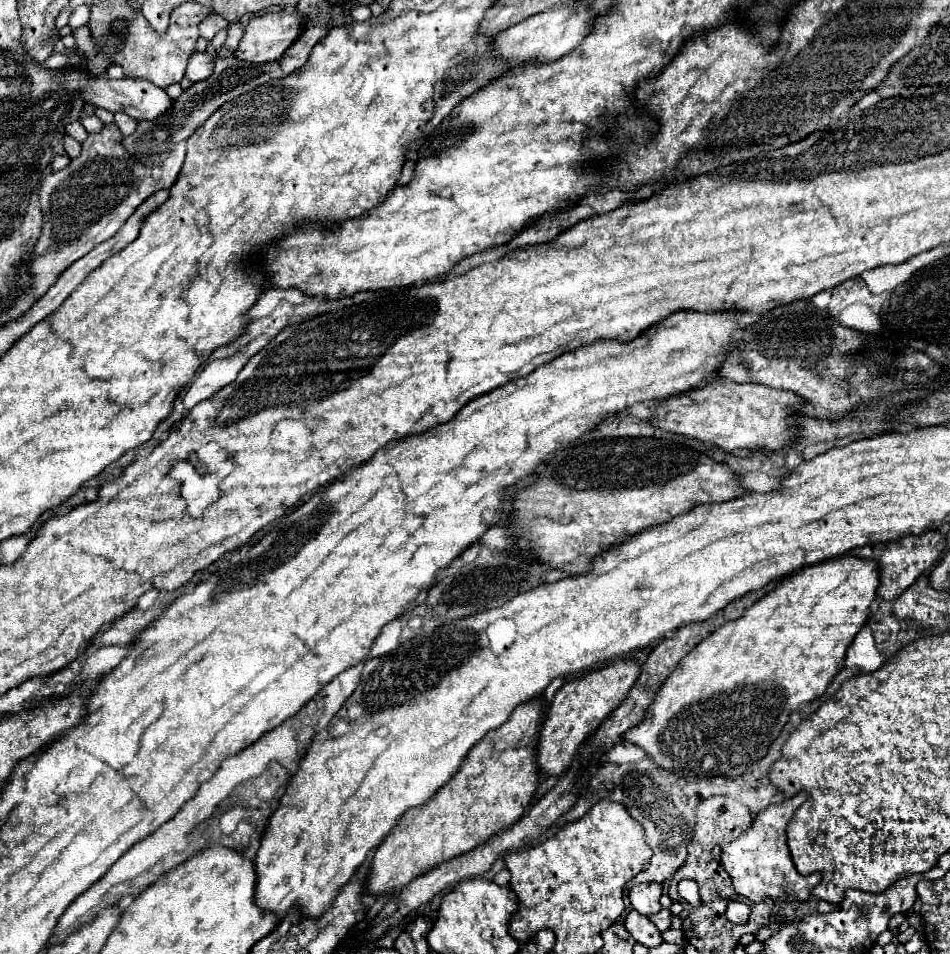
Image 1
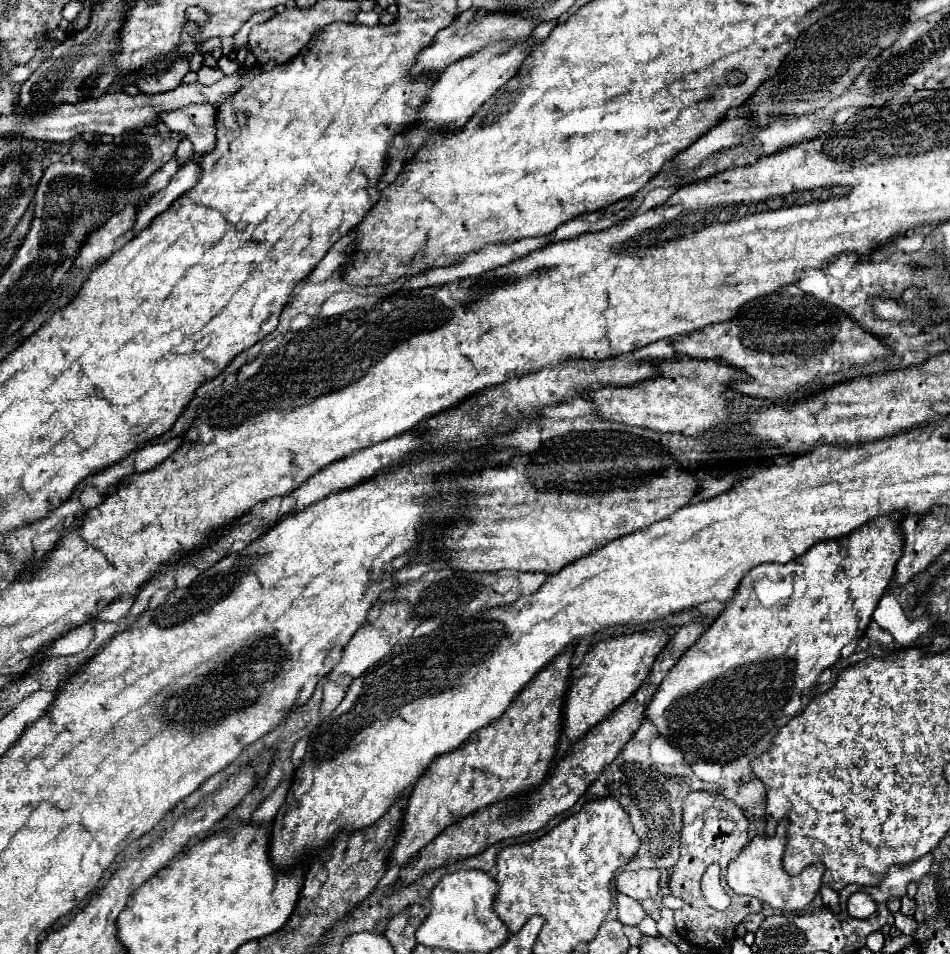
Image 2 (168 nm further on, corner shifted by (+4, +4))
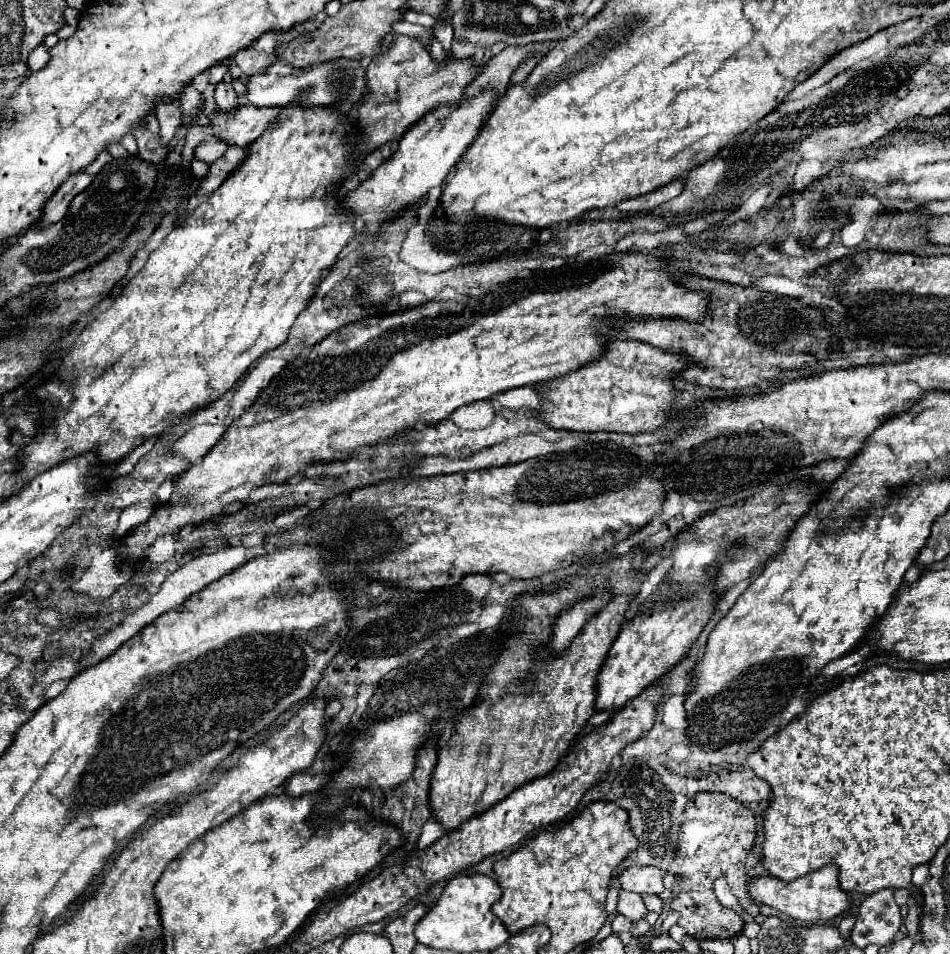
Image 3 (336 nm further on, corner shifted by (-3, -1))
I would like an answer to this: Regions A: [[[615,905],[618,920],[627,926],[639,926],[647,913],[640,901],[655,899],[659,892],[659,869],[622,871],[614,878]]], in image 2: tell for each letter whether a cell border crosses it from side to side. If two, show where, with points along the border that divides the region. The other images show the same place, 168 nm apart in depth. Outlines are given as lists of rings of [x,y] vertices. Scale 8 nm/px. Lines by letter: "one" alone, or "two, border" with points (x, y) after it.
A: two, border (615, 894), (618, 892), (624, 893), (639, 901)

